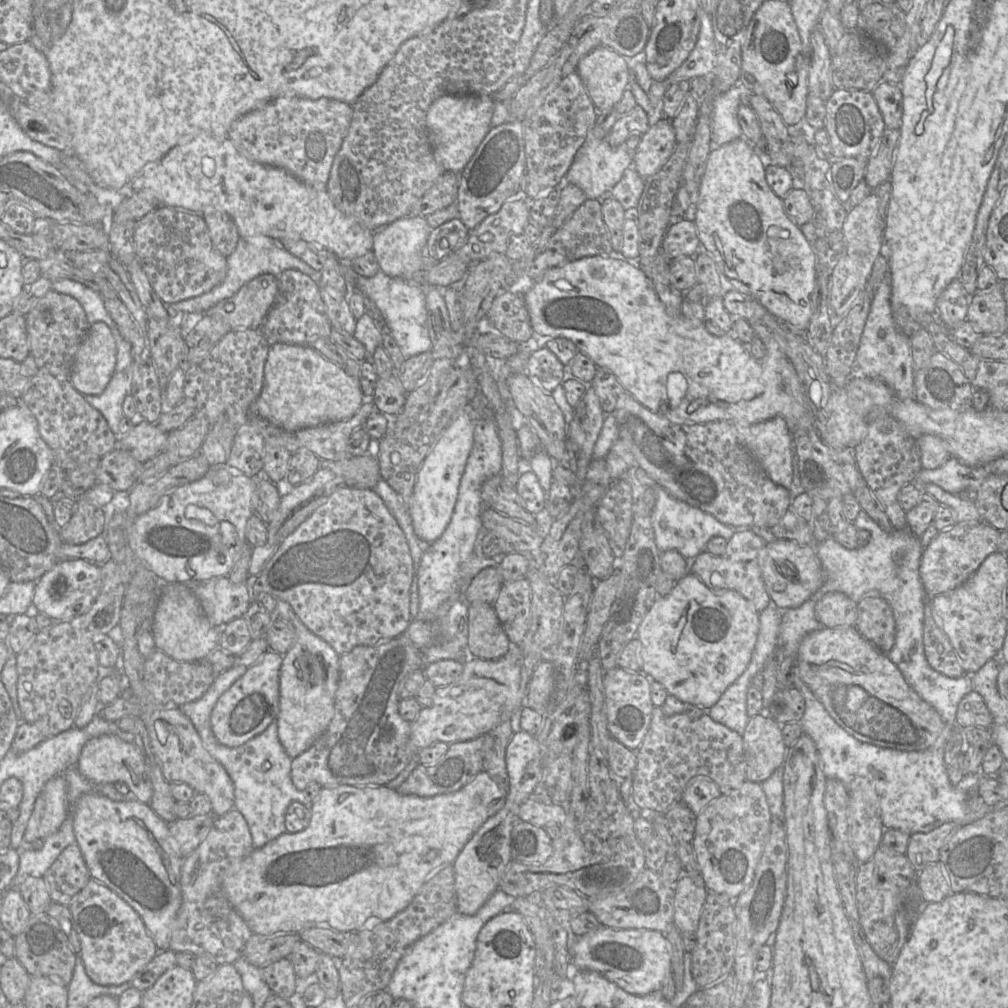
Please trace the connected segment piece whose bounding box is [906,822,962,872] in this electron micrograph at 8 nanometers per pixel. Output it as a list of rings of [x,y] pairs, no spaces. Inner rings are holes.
[[[946,822],[929,832],[915,832],[910,836],[906,856],[919,872],[927,865],[938,862],[941,847],[962,825]]]

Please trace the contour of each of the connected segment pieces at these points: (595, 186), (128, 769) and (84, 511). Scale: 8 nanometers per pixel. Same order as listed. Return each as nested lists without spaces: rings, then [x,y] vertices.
[[[592,128],[585,142],[577,151],[564,181],[579,187],[587,199],[602,200],[603,197],[601,196],[610,191],[622,178],[624,171],[632,165],[632,159],[633,151],[627,148],[626,143],[612,146],[606,138],[596,138]]]
[[[113,734],[92,738],[84,745],[76,767],[95,786],[121,781],[127,784],[135,800],[150,804],[153,795],[150,768],[144,755],[134,743],[127,742]]]
[[[80,498],[76,500],[75,511],[69,522],[59,528],[59,534],[63,543],[75,545],[105,535],[105,530],[104,510]]]

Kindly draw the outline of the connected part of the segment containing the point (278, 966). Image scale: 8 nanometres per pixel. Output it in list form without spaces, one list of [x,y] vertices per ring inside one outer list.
[[[288,958],[265,966],[262,975],[271,991],[284,999],[291,998],[297,991],[297,976]]]

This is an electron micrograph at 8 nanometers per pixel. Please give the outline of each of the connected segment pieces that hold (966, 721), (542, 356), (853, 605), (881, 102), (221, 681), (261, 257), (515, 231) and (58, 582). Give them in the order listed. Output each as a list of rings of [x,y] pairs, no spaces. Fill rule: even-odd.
[[[971,691],[962,698],[957,707],[956,723],[961,728],[991,728],[993,716],[978,692]]]
[[[546,347],[531,352],[525,373],[546,392],[553,391],[567,377],[566,366]]]
[[[841,592],[823,595],[815,605],[815,617],[826,628],[855,626],[858,604]]]
[[[881,81],[872,91],[885,126],[899,129],[903,115],[903,97],[900,85]]]
[[[243,665],[232,666],[223,671],[216,676],[201,698],[185,703],[179,708],[193,723],[204,748],[225,768],[233,781],[234,808],[244,816],[252,836],[253,847],[257,849],[286,833],[285,813],[292,802],[300,802],[306,806],[311,806],[312,802],[292,782],[292,758],[280,743],[277,722],[272,722],[265,731],[239,747],[222,745],[212,731],[210,717],[214,706],[220,696],[246,673],[247,668]]]
[[[257,235],[241,238],[233,252],[226,257],[227,272],[223,281],[210,291],[196,297],[188,298],[171,304],[165,304],[175,311],[182,311],[189,314],[203,314],[218,302],[232,297],[237,291],[250,280],[264,274],[278,276],[287,269],[296,269],[308,275],[319,284],[321,271],[316,271],[306,262],[291,254],[280,240]]]
[[[519,190],[503,203],[498,212],[469,231],[466,243],[454,253],[467,263],[482,261],[491,253],[504,254],[511,237],[523,234],[528,224],[528,199],[525,192]]]
[[[83,559],[62,560],[35,582],[32,604],[47,617],[69,621],[91,608],[99,593],[100,579],[101,570],[96,564]]]

